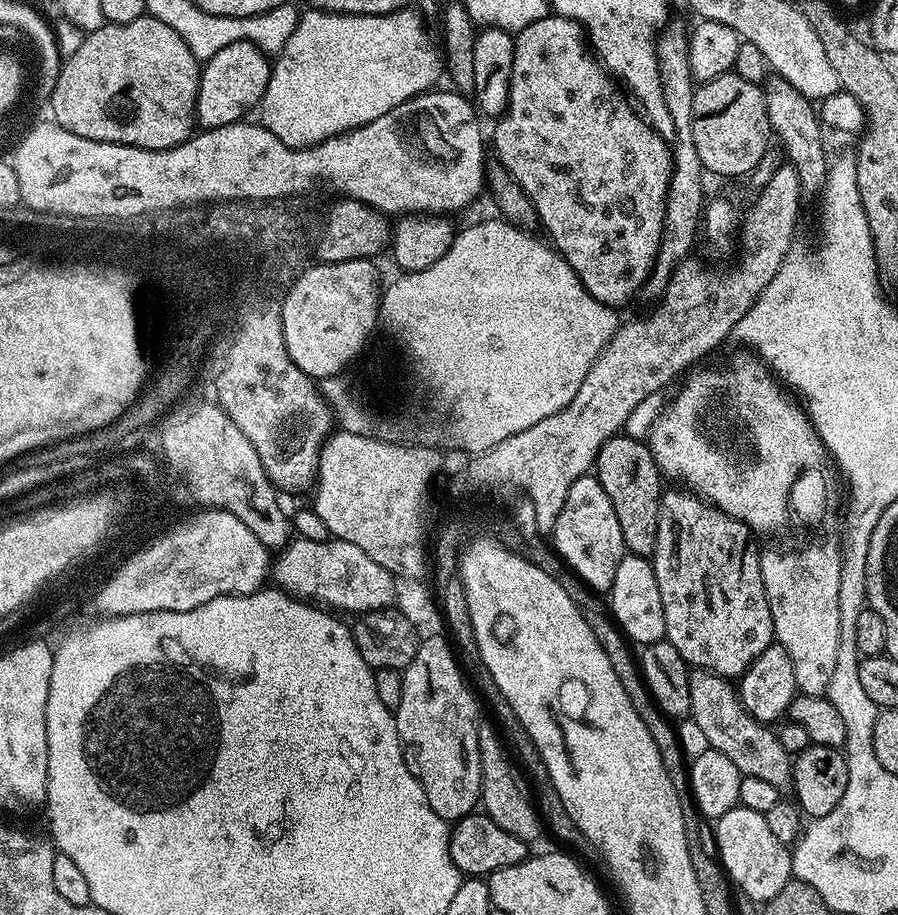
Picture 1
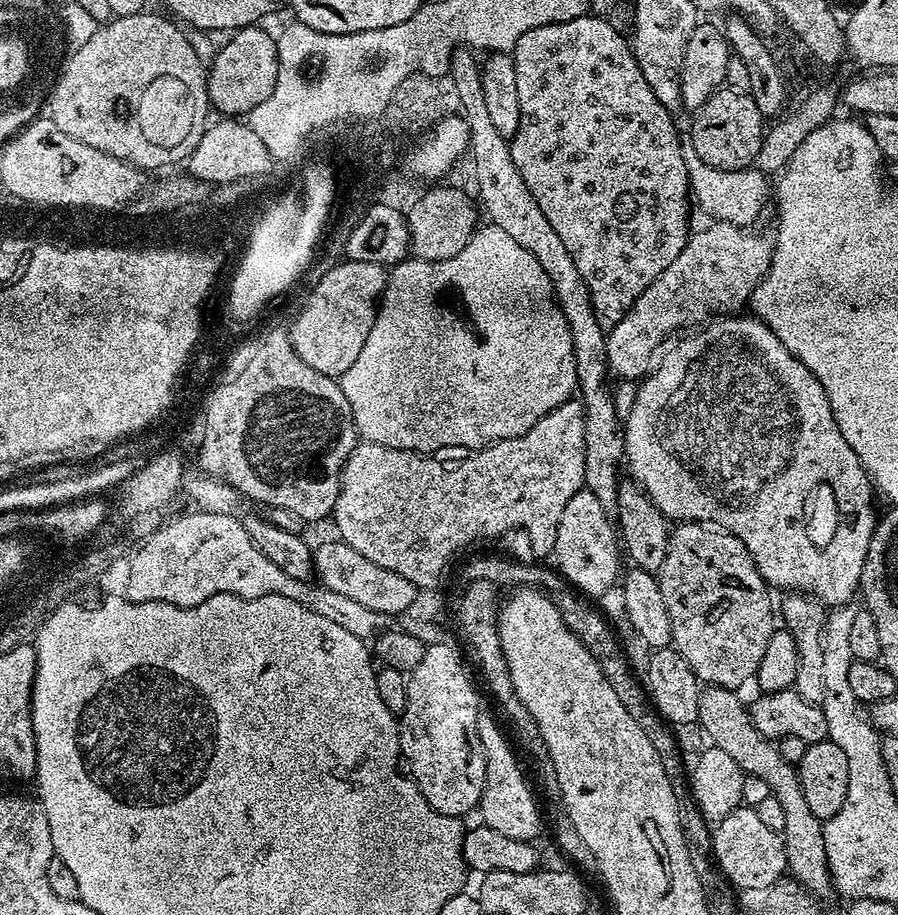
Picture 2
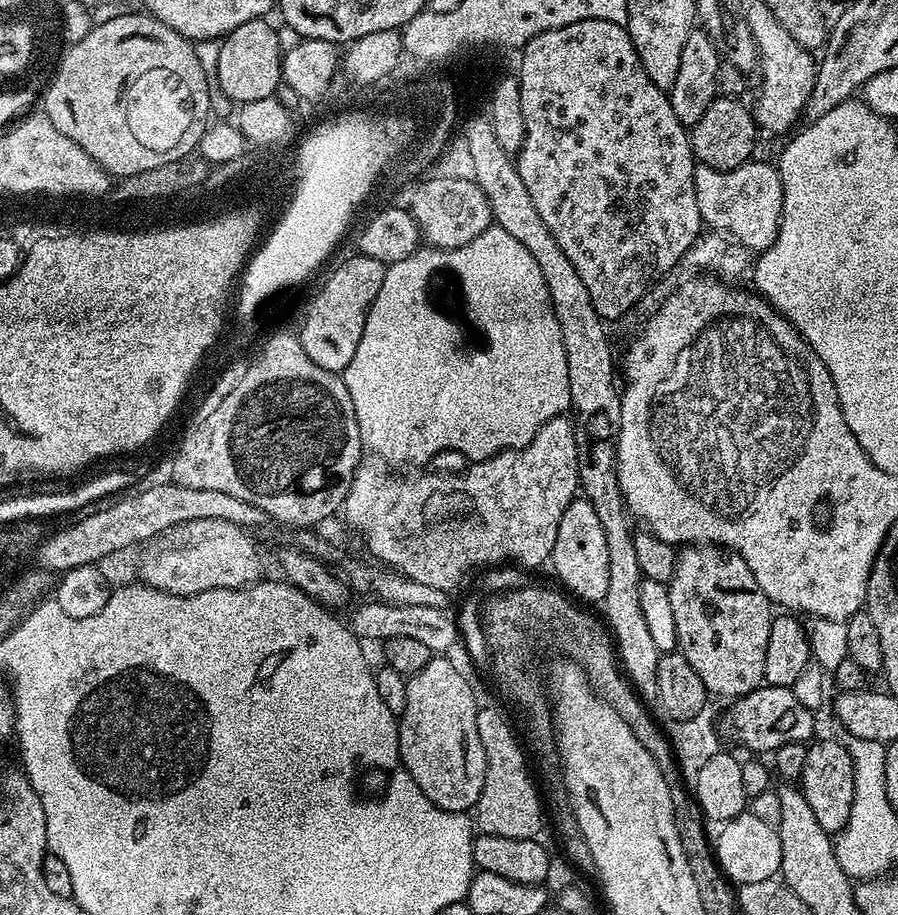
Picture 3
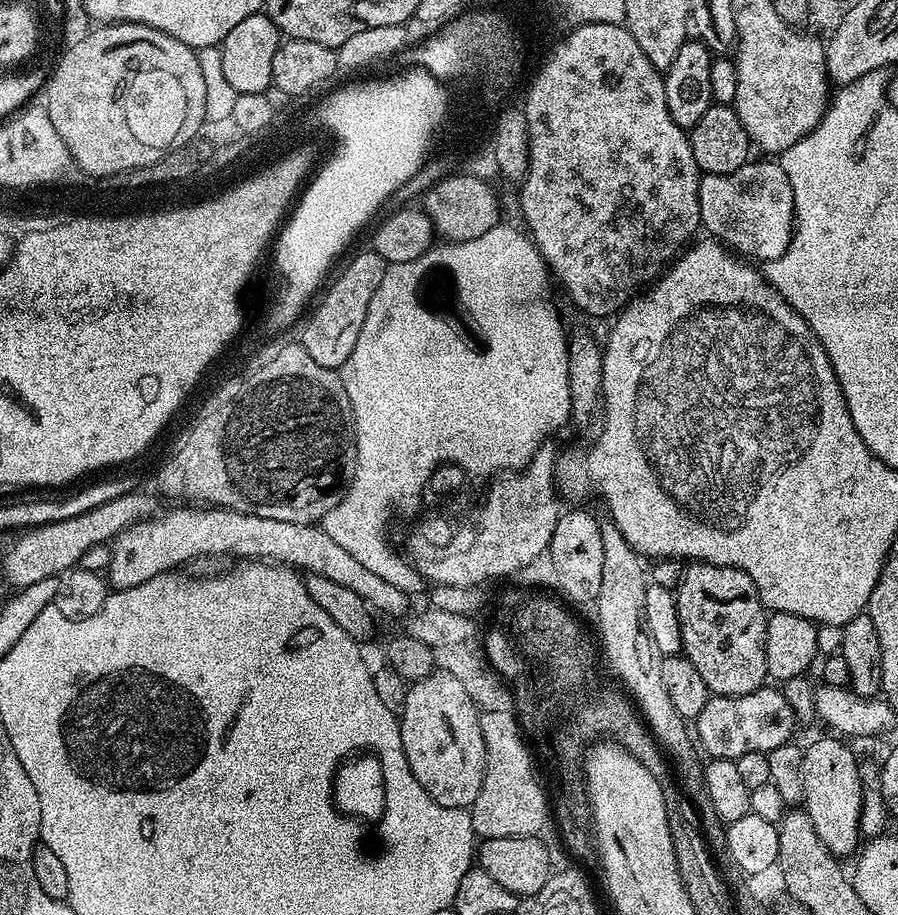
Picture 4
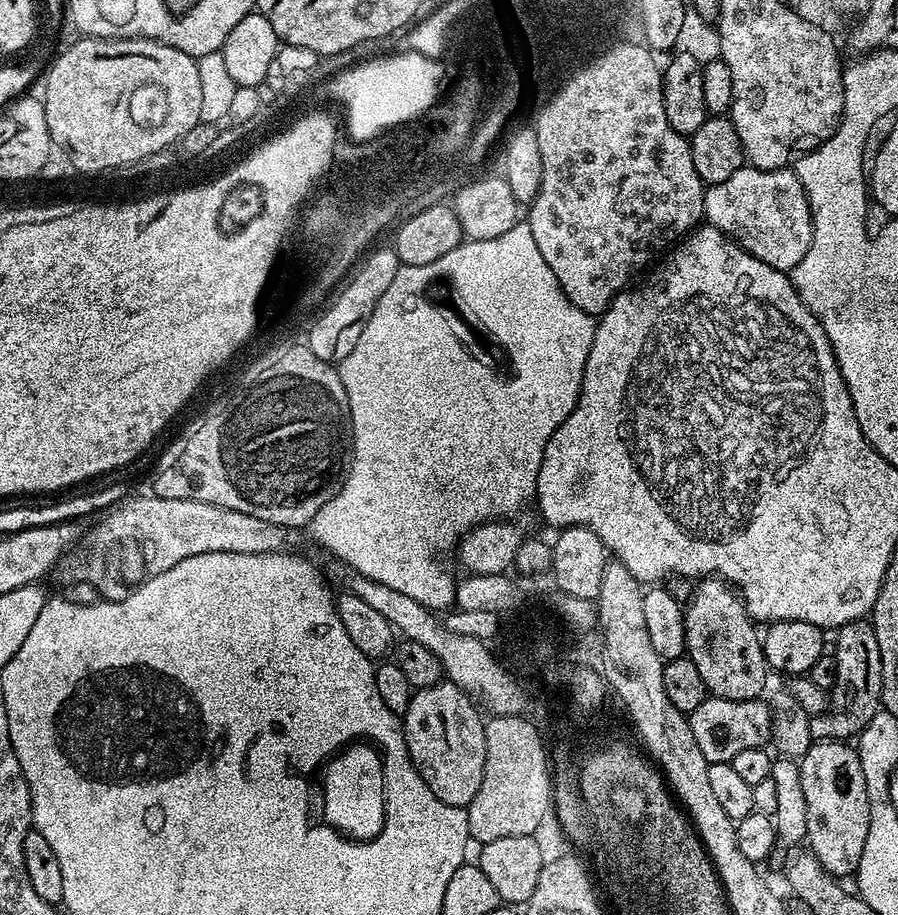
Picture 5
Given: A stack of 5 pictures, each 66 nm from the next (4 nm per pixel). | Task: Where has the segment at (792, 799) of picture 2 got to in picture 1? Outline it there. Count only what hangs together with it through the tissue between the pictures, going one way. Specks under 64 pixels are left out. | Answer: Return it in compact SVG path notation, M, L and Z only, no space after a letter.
M713 672L697 675L690 690L690 720L696 723L698 731L704 735L704 744L718 750L738 766L741 776L763 778L781 794L792 786L793 757L782 750L782 742L775 731L771 732L767 723L756 720L740 699L737 685L727 676L715 676Z

